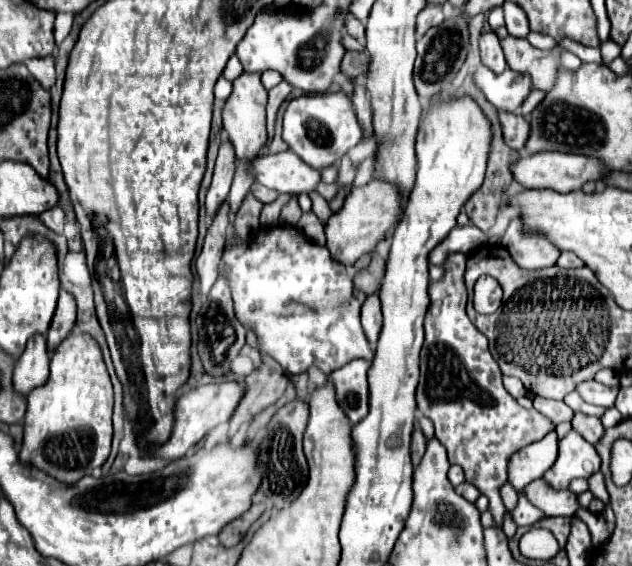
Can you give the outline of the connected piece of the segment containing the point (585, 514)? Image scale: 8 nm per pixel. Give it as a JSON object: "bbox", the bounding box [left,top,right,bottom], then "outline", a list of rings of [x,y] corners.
{"bbox":[576,509,610,549],"outline":[[[580,509],[578,513],[576,513],[576,517],[582,517],[582,521],[586,521],[586,525],[588,525],[588,529],[590,529],[590,535],[592,535],[592,545],[598,549],[598,545],[602,547],[606,541],[608,541],[608,537],[610,537],[610,531],[608,531],[608,523],[606,523],[606,519],[604,519],[604,515],[596,515],[596,513],[590,513],[590,511],[586,511],[586,509]]]}

